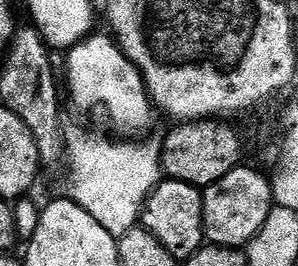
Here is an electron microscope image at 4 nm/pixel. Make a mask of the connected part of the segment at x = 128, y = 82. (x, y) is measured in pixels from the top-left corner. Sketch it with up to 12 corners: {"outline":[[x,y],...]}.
{"outline":[[108,34],[69,55],[69,95],[121,137],[141,137],[154,104]]}

